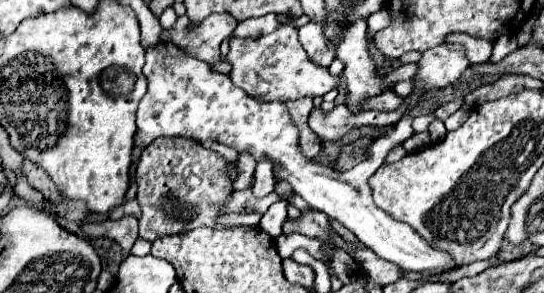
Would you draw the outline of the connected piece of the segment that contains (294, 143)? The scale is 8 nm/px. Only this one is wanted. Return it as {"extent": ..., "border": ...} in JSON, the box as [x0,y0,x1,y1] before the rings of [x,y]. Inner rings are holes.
{"extent":[136,42,452,272],"border":[[[160,42],[156,48],[150,48],[146,52],[144,76],[148,80],[148,90],[146,90],[146,96],[140,100],[138,110],[136,110],[136,124],[138,124],[136,144],[148,146],[158,136],[184,136],[184,138],[192,138],[192,140],[212,138],[212,140],[218,140],[218,142],[222,142],[226,146],[236,148],[238,152],[246,150],[256,160],[260,160],[262,156],[270,156],[272,162],[274,162],[274,176],[276,176],[276,180],[290,182],[294,192],[298,196],[302,196],[314,210],[320,210],[320,212],[336,218],[338,222],[342,222],[364,246],[372,248],[380,258],[384,258],[388,262],[394,262],[400,268],[414,270],[414,272],[430,270],[430,268],[442,268],[442,266],[452,262],[452,258],[446,252],[432,248],[408,224],[390,218],[372,200],[372,190],[370,190],[368,178],[384,164],[386,154],[394,146],[402,144],[404,140],[408,140],[412,136],[412,132],[414,132],[412,126],[410,126],[412,110],[406,112],[406,116],[396,124],[396,128],[390,134],[372,140],[372,144],[366,148],[366,156],[364,156],[364,160],[360,164],[356,164],[352,170],[336,172],[330,166],[322,166],[322,164],[306,160],[302,156],[300,146],[298,146],[298,128],[292,124],[292,118],[290,118],[290,114],[288,114],[288,110],[286,110],[286,106],[282,102],[262,102],[262,100],[256,100],[256,98],[248,96],[244,90],[240,90],[240,88],[236,88],[232,84],[228,74],[214,72],[206,62],[202,62],[198,58],[192,58],[190,54],[186,54],[184,50],[180,50],[172,42]]]}

